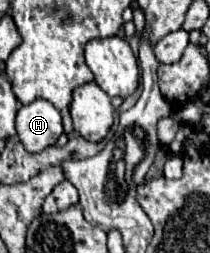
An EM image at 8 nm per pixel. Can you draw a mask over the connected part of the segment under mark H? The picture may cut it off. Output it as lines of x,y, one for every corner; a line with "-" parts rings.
38,98
18,110
16,132
28,152
40,152
60,138
62,116
48,100

